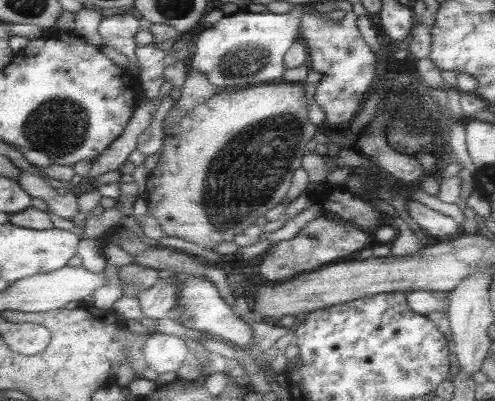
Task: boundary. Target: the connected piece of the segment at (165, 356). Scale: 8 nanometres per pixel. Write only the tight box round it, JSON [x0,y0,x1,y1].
[143,331,188,379]

